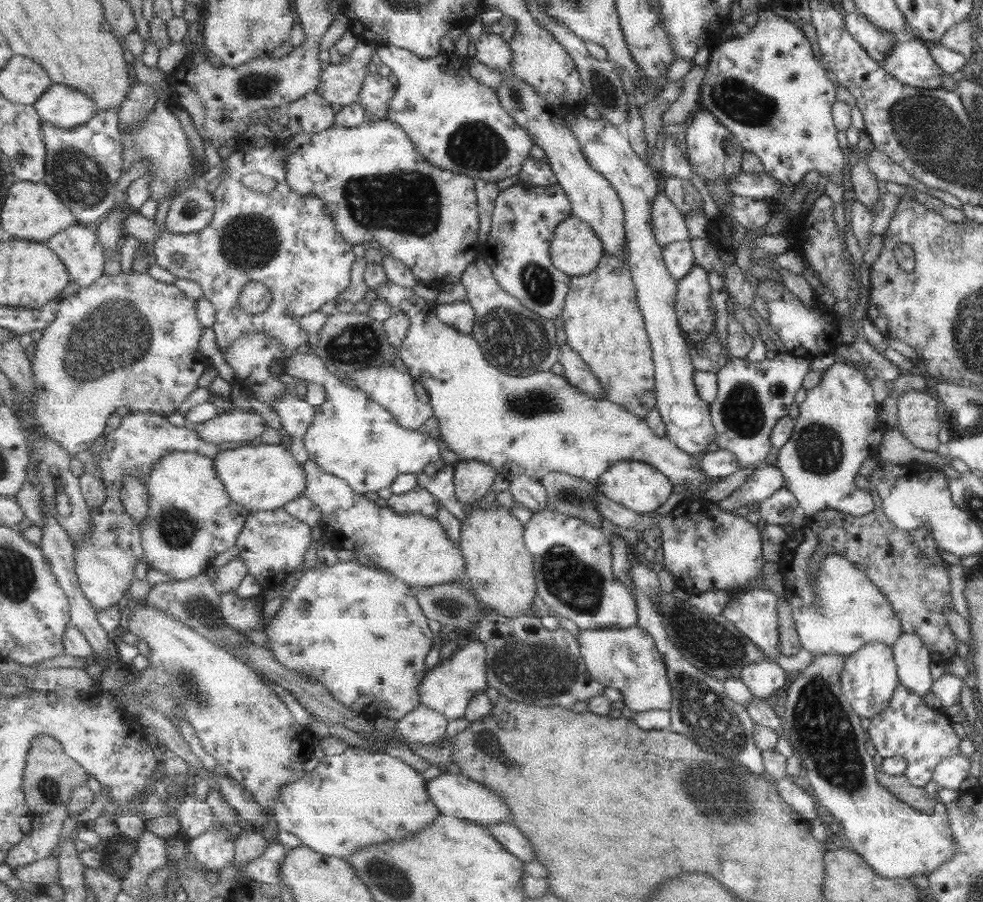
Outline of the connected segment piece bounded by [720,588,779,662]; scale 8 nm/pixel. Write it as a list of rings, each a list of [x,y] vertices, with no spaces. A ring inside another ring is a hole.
[[[751,589],[730,599],[720,615],[763,651],[764,660],[774,662],[779,645],[778,599],[770,590]]]

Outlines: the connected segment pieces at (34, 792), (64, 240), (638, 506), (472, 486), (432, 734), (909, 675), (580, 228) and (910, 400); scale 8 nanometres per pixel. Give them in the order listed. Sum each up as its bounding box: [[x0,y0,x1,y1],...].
[[25,734,88,816],[47,224,106,288],[598,460,676,513],[455,460,498,509],[397,702,448,746],[891,632,932,697],[552,215,606,277],[898,390,941,451]]

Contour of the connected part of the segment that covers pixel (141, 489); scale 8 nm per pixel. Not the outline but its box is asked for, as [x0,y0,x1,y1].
[122,475,151,524]

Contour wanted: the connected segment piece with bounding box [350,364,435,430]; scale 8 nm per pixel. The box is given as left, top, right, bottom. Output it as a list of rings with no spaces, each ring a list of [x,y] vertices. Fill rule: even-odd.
[[[386,364],[386,366],[372,366],[358,370],[350,376],[354,381],[356,381],[357,387],[366,391],[372,400],[376,400],[393,412],[398,421],[402,426],[418,430],[422,428],[430,420],[430,418],[435,416],[434,407],[430,402],[420,401],[418,394],[416,394],[416,380],[413,378],[412,374],[401,372],[394,366],[394,364]]]

